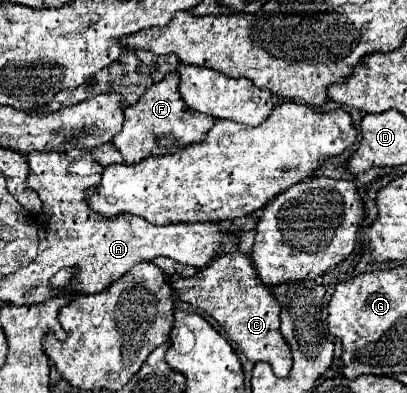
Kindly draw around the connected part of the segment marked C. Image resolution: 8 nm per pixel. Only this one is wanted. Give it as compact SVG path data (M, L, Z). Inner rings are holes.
M233 251L219 255L193 277L183 279L175 273L171 275L169 283L183 301L203 309L209 317L213 317L249 361L267 361L277 377L289 375L291 349L281 335L281 305L277 303L277 297L271 293L271 289L257 279L255 267L245 253Z

